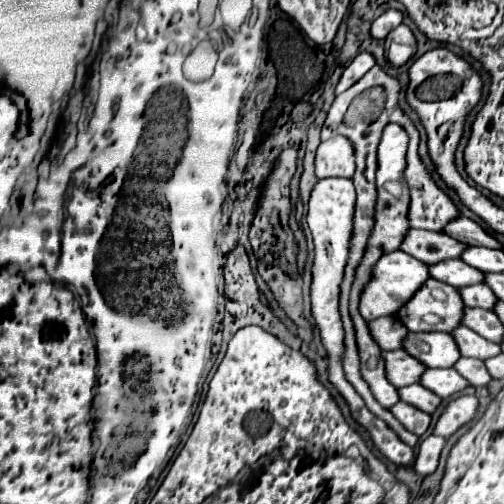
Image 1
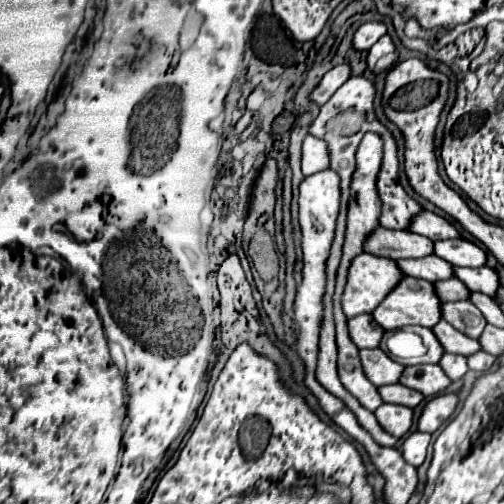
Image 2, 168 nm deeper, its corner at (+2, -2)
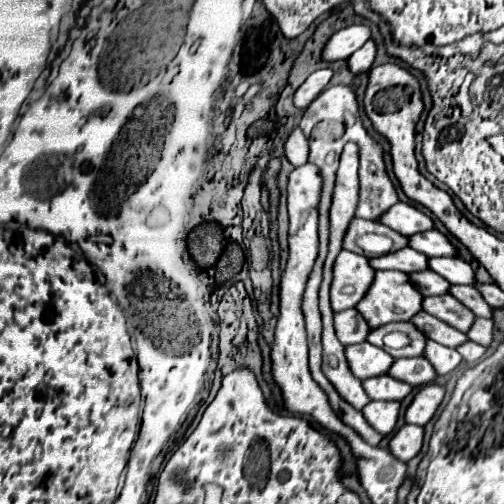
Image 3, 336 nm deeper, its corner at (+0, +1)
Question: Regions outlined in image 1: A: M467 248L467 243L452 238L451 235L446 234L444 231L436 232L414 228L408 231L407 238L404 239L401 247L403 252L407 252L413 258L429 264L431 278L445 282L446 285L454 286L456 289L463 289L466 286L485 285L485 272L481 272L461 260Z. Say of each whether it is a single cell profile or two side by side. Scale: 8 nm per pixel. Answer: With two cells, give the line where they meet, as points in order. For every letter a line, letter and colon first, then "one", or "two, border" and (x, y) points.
A: two, border (460, 259), (442, 260), (429, 265)

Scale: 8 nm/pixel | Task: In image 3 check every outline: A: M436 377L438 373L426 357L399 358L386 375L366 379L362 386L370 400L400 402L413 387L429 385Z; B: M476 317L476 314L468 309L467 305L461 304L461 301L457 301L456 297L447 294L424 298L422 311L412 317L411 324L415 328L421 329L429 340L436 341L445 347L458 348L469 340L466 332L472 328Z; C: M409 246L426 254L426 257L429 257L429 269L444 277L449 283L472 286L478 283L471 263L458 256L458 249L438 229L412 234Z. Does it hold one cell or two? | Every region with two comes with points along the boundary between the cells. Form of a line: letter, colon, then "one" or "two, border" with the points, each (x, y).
A: two, border (387, 374), (398, 380), (403, 380), (412, 388)
B: two, border (422, 310), (443, 320), (457, 330), (465, 332)
C: two, border (458, 257), (433, 256), (429, 258)

